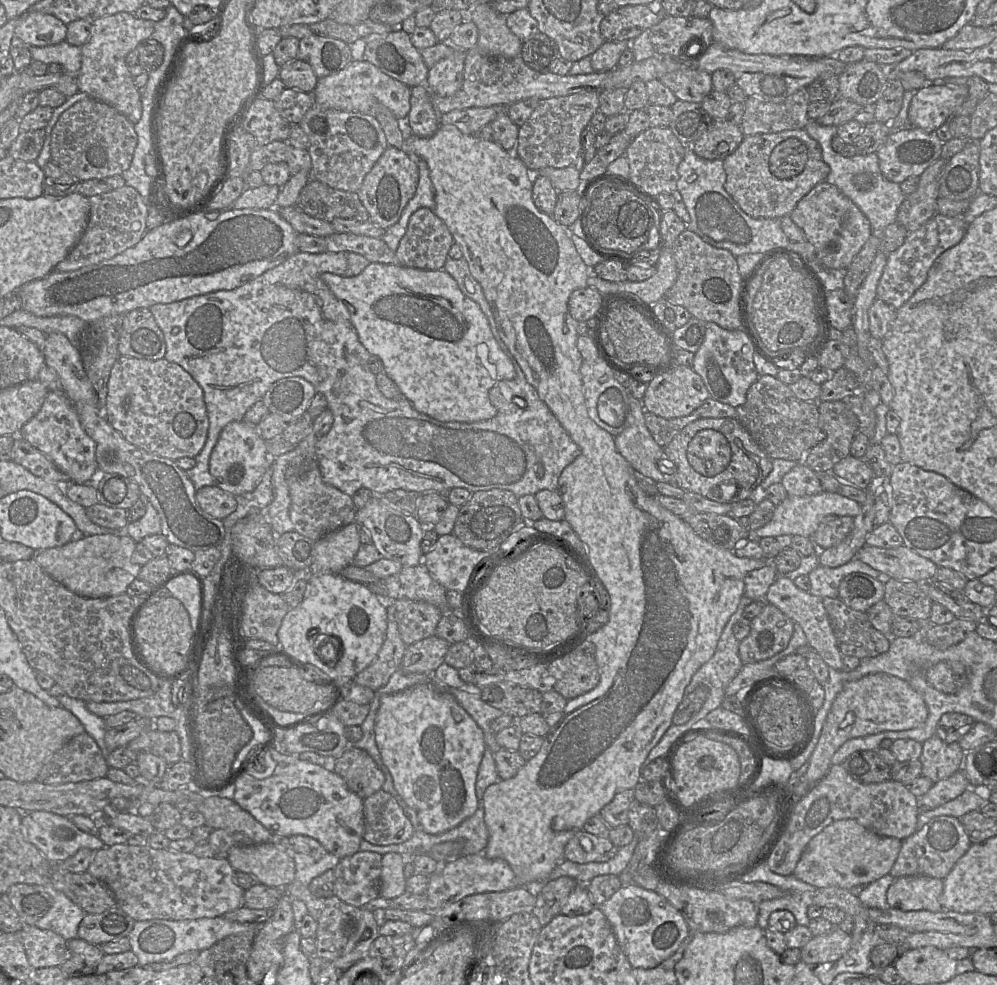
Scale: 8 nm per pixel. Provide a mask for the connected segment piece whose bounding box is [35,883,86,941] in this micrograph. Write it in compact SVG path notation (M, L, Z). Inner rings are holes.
M51 883L43 887L52 897L52 907L36 922L35 926L53 931L67 941L78 938L78 927L86 913L65 894L55 889Z

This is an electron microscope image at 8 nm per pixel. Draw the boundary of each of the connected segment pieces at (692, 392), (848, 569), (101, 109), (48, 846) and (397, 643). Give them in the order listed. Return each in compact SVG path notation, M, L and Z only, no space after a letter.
M678 365L652 378L642 404L644 410L665 419L691 414L709 398L709 392L692 367Z
M857 557L836 568L819 566L808 574L811 588L810 593L821 598L838 598L840 582L851 573L864 573L874 579L883 579L881 573Z
M88 97L58 118L51 133L51 161L79 181L121 175L131 164L137 146L134 124L115 108Z
M33 811L23 813L21 821L26 839L51 863L62 863L81 848L98 851L104 847L104 843L98 836L83 832L66 816L46 811Z
M386 602L387 630L385 640L373 662L353 679L373 691L385 686L401 665L407 645L401 639L392 602Z

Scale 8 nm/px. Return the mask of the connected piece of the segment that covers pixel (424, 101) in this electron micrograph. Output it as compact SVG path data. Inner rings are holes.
M426 85L411 88L410 111L407 121L414 135L427 138L439 128L439 114L435 111L431 93Z

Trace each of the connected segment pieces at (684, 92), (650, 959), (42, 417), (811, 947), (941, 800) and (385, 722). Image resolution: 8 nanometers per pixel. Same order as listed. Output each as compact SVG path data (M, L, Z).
M690 67L665 74L660 81L677 99L700 104L712 90L712 76L708 72Z
M623 885L598 907L633 968L655 968L677 951L690 935L682 914L661 895L637 885Z
M49 391L40 411L17 436L44 453L73 483L91 483L100 474L95 455L96 443L85 432L75 406L63 392Z
M838 926L829 934L814 936L801 949L801 959L806 964L835 963L852 947L851 934L842 931Z
M962 769L934 783L924 796L918 798L918 812L932 810L957 798L963 794L969 784Z
M420 684L395 694L382 695L375 719L375 738L394 788L416 812L421 830L441 834L475 813L479 803L476 778L487 747L483 730L452 694L433 684Z

